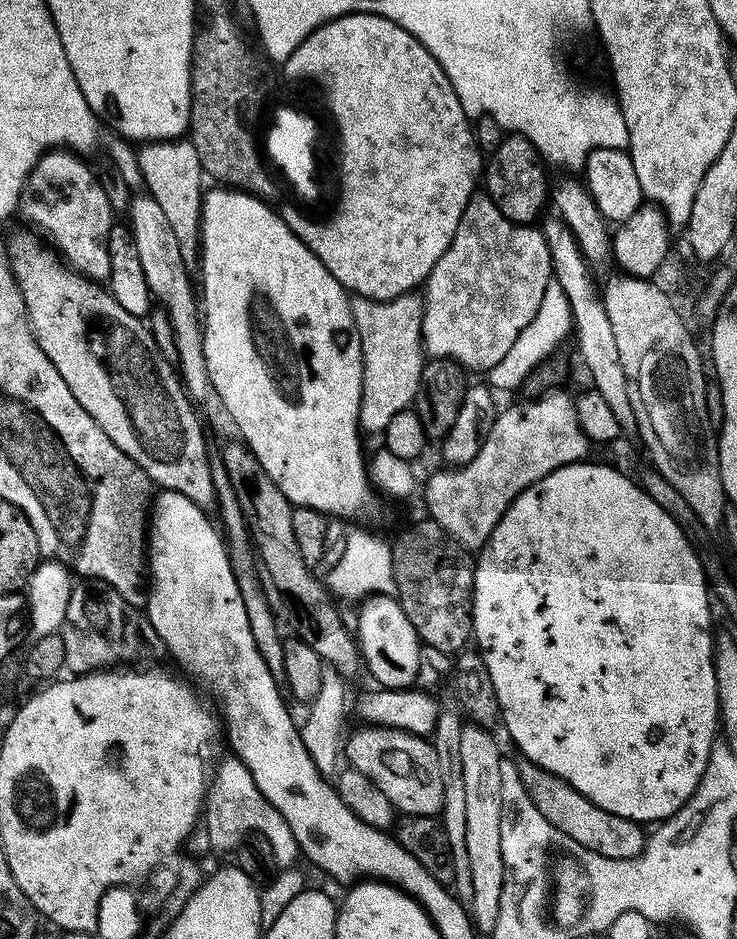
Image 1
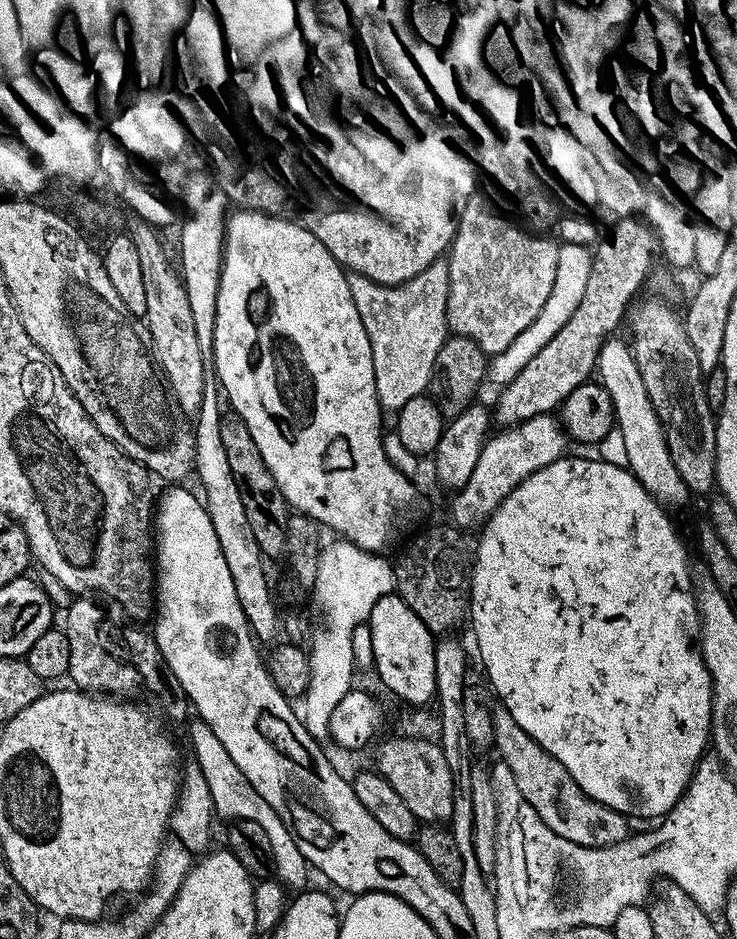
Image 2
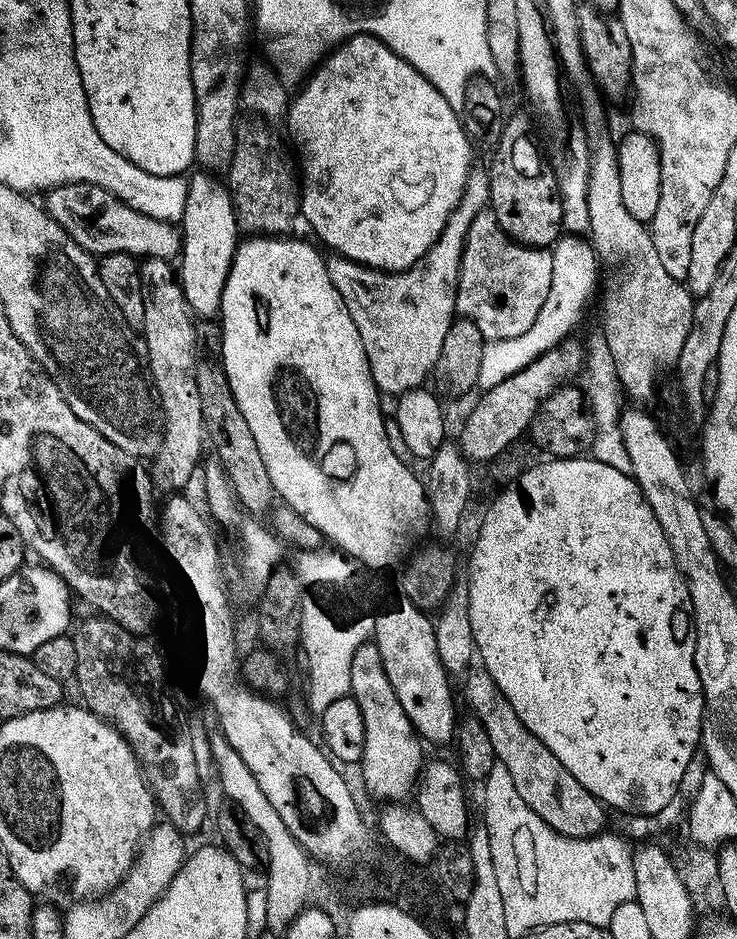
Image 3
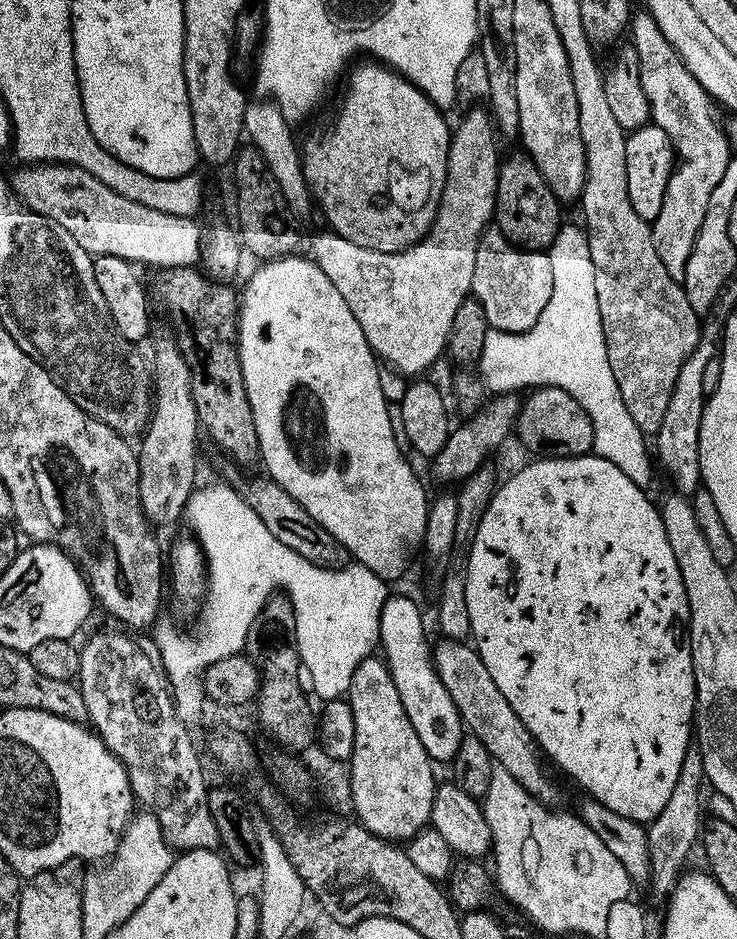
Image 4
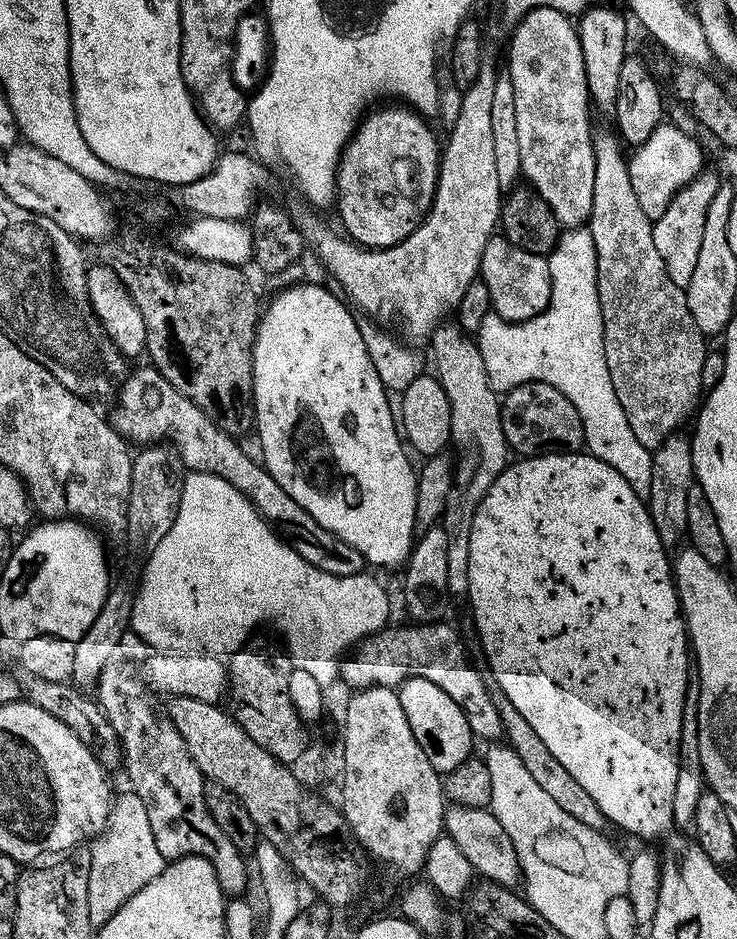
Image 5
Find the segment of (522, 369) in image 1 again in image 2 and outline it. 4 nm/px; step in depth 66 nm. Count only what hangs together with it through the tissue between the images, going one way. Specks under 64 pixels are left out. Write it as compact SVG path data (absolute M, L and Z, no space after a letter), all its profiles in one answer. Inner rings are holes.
M566 242L560 244L554 286L546 304L542 306L538 318L534 318L534 322L530 322L530 326L526 326L526 330L522 330L522 334L518 334L518 338L514 338L514 342L506 346L506 350L491 357L486 373L489 381L492 379L496 386L511 382L518 374L518 370L522 370L522 366L526 366L526 362L530 362L530 358L534 358L534 354L538 354L538 350L542 350L542 346L546 346L546 342L550 342L550 338L554 338L554 334L558 334L558 330L562 330L562 326L570 322L570 314L574 314L585 293L591 265L592 257L589 249L586 250L578 244L566 244Z

